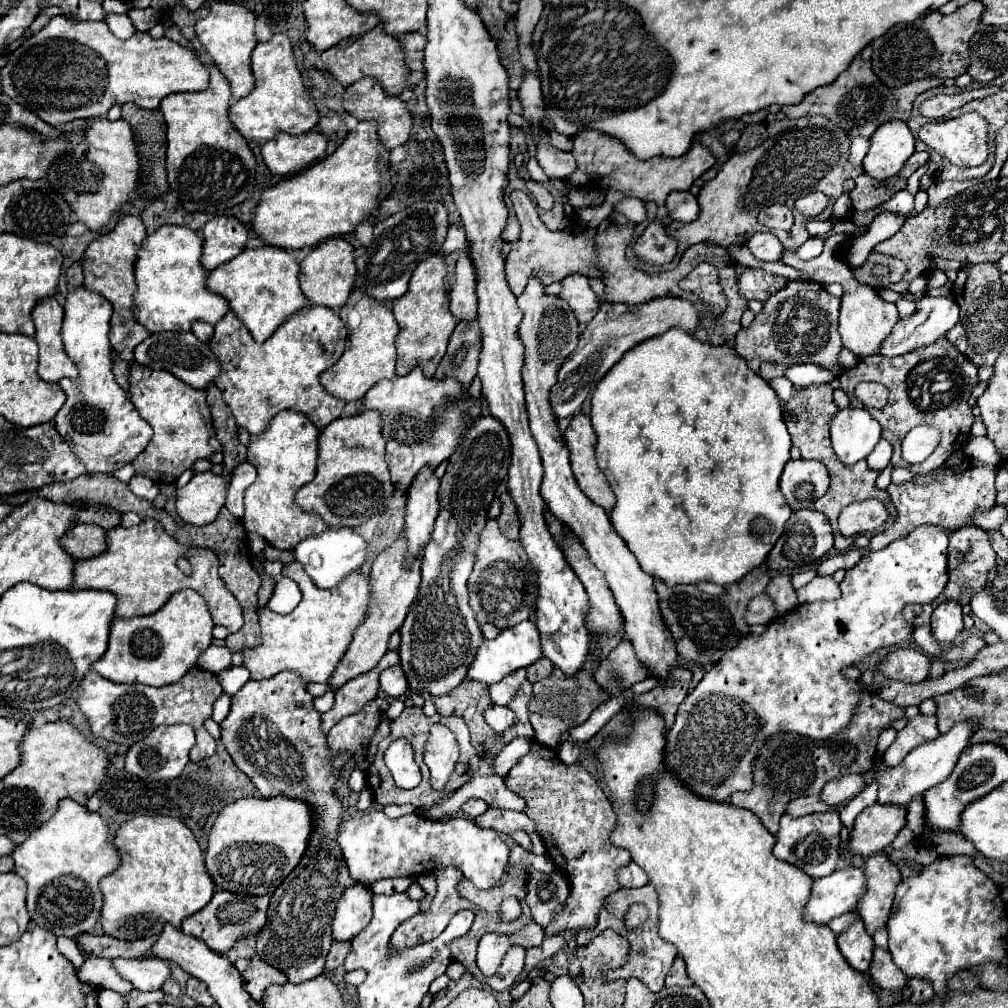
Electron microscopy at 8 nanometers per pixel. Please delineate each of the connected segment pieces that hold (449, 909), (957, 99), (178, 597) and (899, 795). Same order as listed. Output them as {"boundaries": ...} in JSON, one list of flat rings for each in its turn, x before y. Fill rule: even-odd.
{"boundaries":[[[439,870,435,874,437,878,437,896,433,898,433,904,431,904,431,910,427,914,417,914,409,920,405,920,391,936,391,944,395,952,401,952,405,948,413,948,417,944,423,944,423,942,429,942,429,940,435,940,449,924,449,920,459,912,459,910,473,910,473,902,469,900,463,900,459,894,457,894,457,884,461,880,461,874,457,874,457,870]],[[977,88,977,90,963,90,959,94,939,94,939,96,933,96,933,98,925,100,921,104,919,112,927,118,943,118,951,110,957,110,963,104,967,104,971,100,977,100,977,98,983,98,987,94,993,94,993,92,987,92,987,88]],[[179,590,157,614,115,618,113,630,109,634,109,648,103,658,93,664,93,670,115,684,139,682,157,688,175,684,211,646,213,628,215,624,207,602,195,590]],[[961,722,959,726,953,726,947,734,941,734,937,740,925,742,919,748,911,750,899,766,895,766,895,768,883,768,881,766,881,772,877,776,877,780,879,780,877,802,879,804,895,804,895,806,905,808,905,806,909,806,909,802,913,798,923,796,929,788,943,782,951,774,961,750,967,746,967,740,973,732,975,732,975,722]]]}

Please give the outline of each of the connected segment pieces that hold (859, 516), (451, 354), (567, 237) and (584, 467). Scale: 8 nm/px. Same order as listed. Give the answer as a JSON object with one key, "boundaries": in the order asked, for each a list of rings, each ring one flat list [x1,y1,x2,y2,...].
{"boundaries":[[[869,500,869,502,855,502,849,504,841,511,838,518,839,530,845,538,853,538,863,532,877,530,885,520,889,512,881,502]],[[477,318,469,324,459,322,449,338,447,352,435,372,435,378,459,378,465,388,469,388,471,380,477,376,477,362,481,352,481,328]],[[515,190,511,192,511,202,513,202,513,210,515,216,519,220,521,226,521,236,517,242,513,242,513,248,509,252,507,264,505,264,505,272,507,272,507,284,513,290,513,294,521,294,521,290,525,288,525,278,529,278,531,272,541,274,541,282,561,282,563,278,571,276,571,274,583,274,589,278,599,278,603,280,603,272,597,268,597,244,595,238,587,238,587,236,573,236,571,232,553,232,549,228,543,226,543,222,537,216,535,204,529,198,529,194]],[[575,414,563,432,563,438,571,452,571,470,577,478,579,488,591,502,611,512,615,506,615,494,595,462,597,436,591,428,589,416]]]}

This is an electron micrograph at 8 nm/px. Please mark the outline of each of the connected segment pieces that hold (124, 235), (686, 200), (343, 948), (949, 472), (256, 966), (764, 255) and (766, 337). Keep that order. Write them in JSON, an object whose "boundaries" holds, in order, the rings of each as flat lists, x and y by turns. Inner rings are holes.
{"boundaries":[[[125,216,115,230,109,234,97,238,95,242,89,244,83,260,83,272,85,272,85,286,93,292,99,292,105,296,111,306,113,306,113,316,111,316,111,344,113,350,119,358,133,362,133,350,137,344,141,344,145,338,149,338,149,330,141,326,135,318,133,312,133,296,137,290,135,282,135,260,137,260,137,250,141,248,143,240,147,238,145,234,145,224,139,216]],[[673,192,667,198,669,218,679,222,693,222,699,218,699,202,691,192]],[[333,942,331,950,329,950,329,956,327,956,327,964,325,964,325,974,343,966,343,960,345,956,349,954,349,944,341,944,341,942]],[[965,458,961,466,947,468,937,478,933,478,931,474,925,474,925,476,917,476,913,482,907,482,907,484,889,484,887,492,897,510,897,520,891,528,871,538,869,550,883,550,885,546,889,546,889,542,909,534,913,528,921,524,961,528,965,522,969,522,969,514,973,514,977,506,995,506,995,496,997,496,995,476,997,476,995,466,983,464,973,458]],[[257,956,251,960,249,968,241,976,243,976,243,988,245,988,245,992,253,998,253,1002,257,1002,261,1006,263,1006,265,990,271,984,285,984,287,982,285,974,281,974,273,966,261,962]],[[761,232,761,234,755,234,749,242,747,242,747,248,751,250,751,254,763,262,776,262,781,259,783,254,783,246,781,242,769,234,769,232]],[[791,280,789,286,779,290,763,306,763,312,755,316,747,330,739,330,735,336,735,352,745,358,747,366,765,380,785,376,785,370,795,364,811,362,841,376,845,368,839,364,839,352,843,350,841,336,837,332,841,298,831,296,817,282]]]}

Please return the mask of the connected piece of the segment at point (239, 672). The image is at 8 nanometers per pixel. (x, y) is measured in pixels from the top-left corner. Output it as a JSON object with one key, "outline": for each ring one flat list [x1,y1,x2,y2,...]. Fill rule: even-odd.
{"outline":[[229,666,217,674,221,678,221,686,229,696,235,696,239,688,249,680,249,670,245,666]]}

